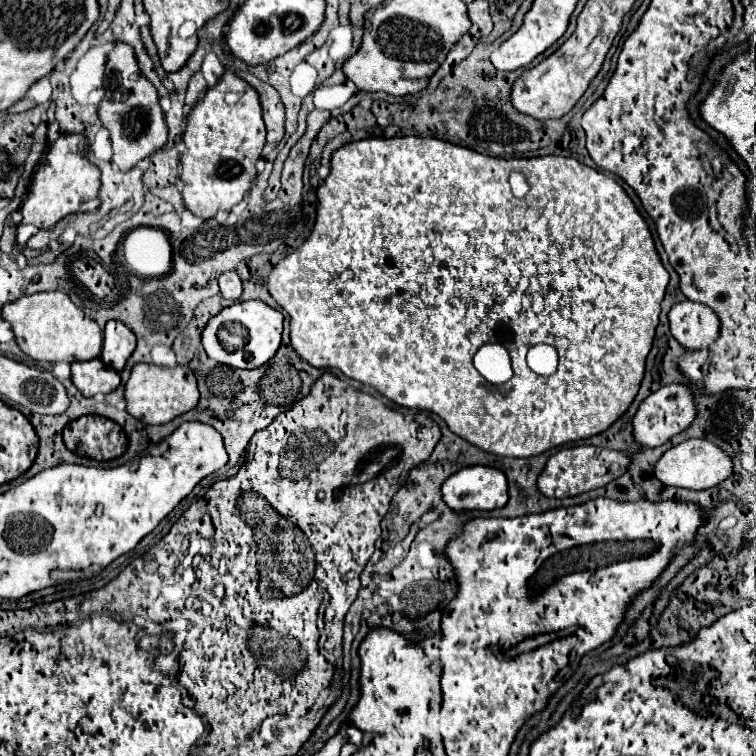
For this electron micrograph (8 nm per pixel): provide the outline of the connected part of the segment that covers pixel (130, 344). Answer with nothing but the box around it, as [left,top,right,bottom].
[101,320,135,372]

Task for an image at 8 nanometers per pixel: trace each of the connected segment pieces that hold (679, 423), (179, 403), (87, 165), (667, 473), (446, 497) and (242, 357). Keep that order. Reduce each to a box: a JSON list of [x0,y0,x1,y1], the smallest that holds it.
[[633,382,697,448],[125,364,199,424],[21,134,99,230],[655,438,733,490],[443,466,507,510],[201,300,283,368]]

